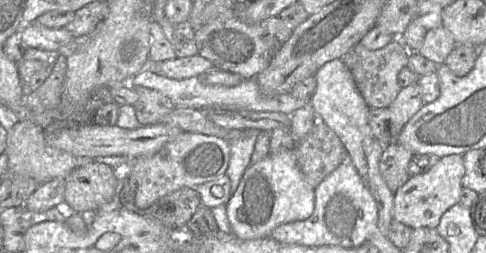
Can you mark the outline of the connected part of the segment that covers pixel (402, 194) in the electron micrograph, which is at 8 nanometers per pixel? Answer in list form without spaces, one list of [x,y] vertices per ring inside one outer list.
[[[451,154],[440,158],[427,172],[410,176],[394,193],[393,220],[412,229],[436,228],[442,215],[459,202],[464,174],[463,155]]]

